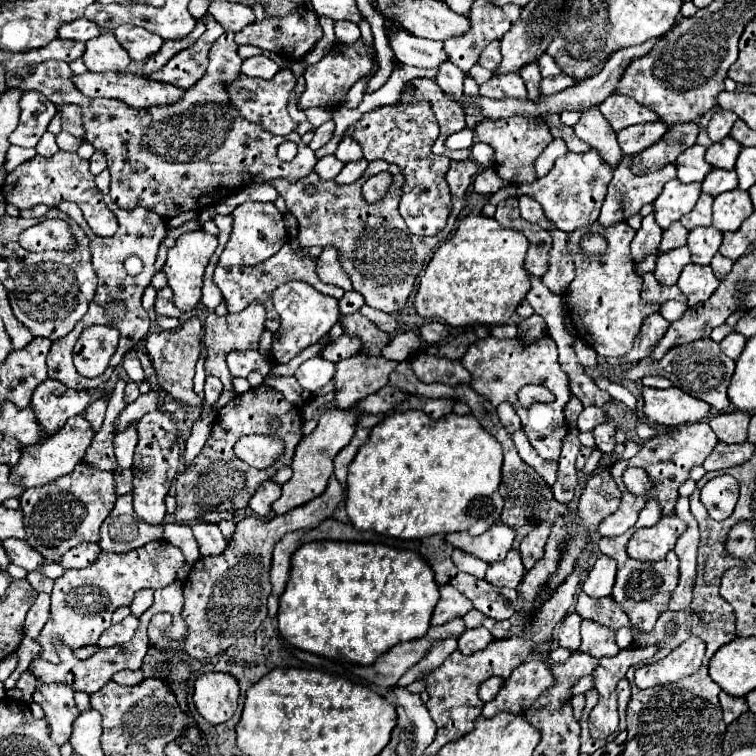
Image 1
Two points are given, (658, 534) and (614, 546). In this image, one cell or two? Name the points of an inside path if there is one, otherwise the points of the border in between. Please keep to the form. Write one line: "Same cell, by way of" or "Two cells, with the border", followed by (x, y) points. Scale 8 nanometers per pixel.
Two cells, with the border (663, 516), (651, 528), (636, 530), (632, 538), (630, 538), (627, 549), (628, 556), (641, 560)

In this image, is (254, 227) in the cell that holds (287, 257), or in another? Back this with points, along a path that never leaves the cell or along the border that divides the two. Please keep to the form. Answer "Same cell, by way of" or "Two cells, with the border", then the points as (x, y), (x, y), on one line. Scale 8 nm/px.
Two cells, with the border (219, 265), (226, 268), (258, 265), (274, 256), (274, 254), (277, 254), (280, 248), (282, 248), (283, 243), (289, 241)

